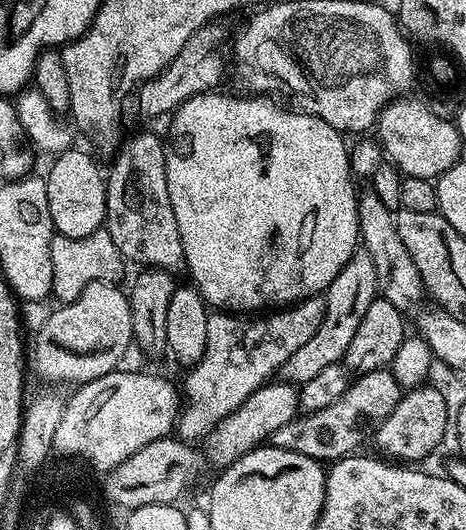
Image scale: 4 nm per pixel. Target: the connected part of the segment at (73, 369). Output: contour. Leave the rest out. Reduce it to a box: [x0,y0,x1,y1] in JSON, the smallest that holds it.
[29,280,132,386]

